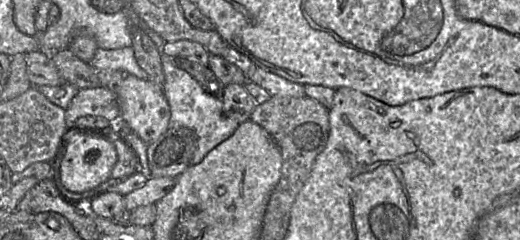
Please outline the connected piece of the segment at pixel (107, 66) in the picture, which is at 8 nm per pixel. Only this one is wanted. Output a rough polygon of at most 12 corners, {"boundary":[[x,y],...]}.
{"boundary":[[132,46],[98,48],[89,64],[107,76],[122,71],[143,80]]}

